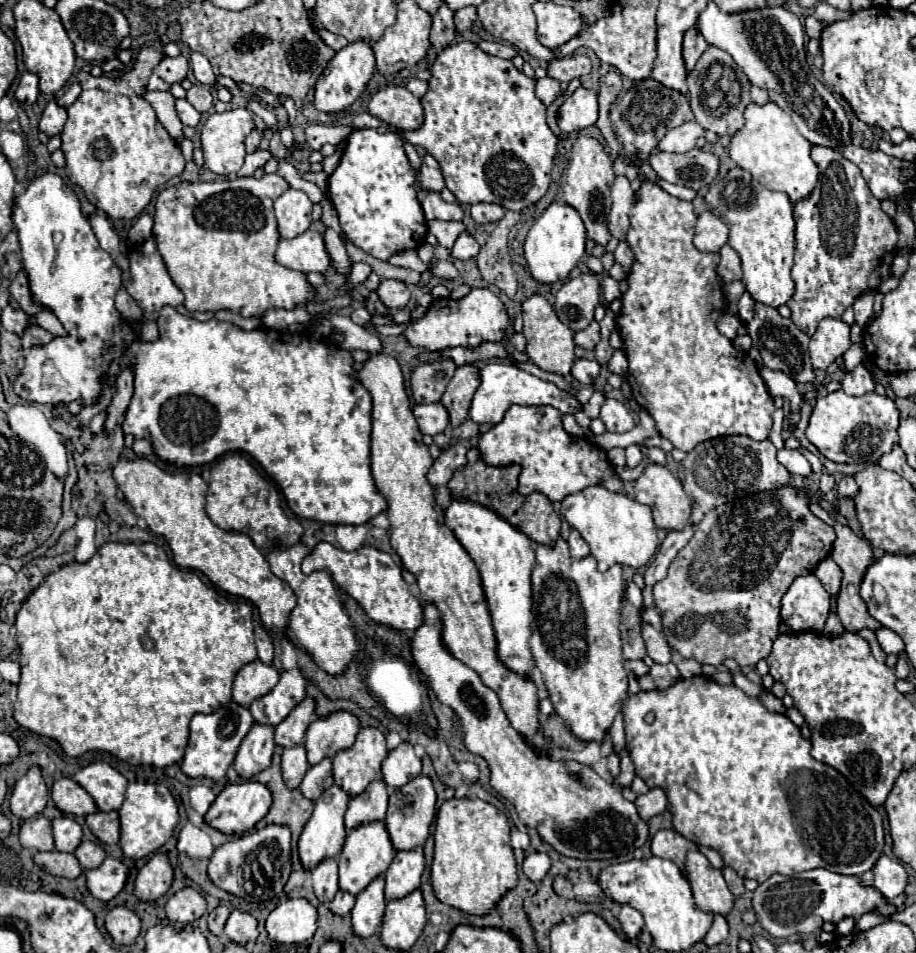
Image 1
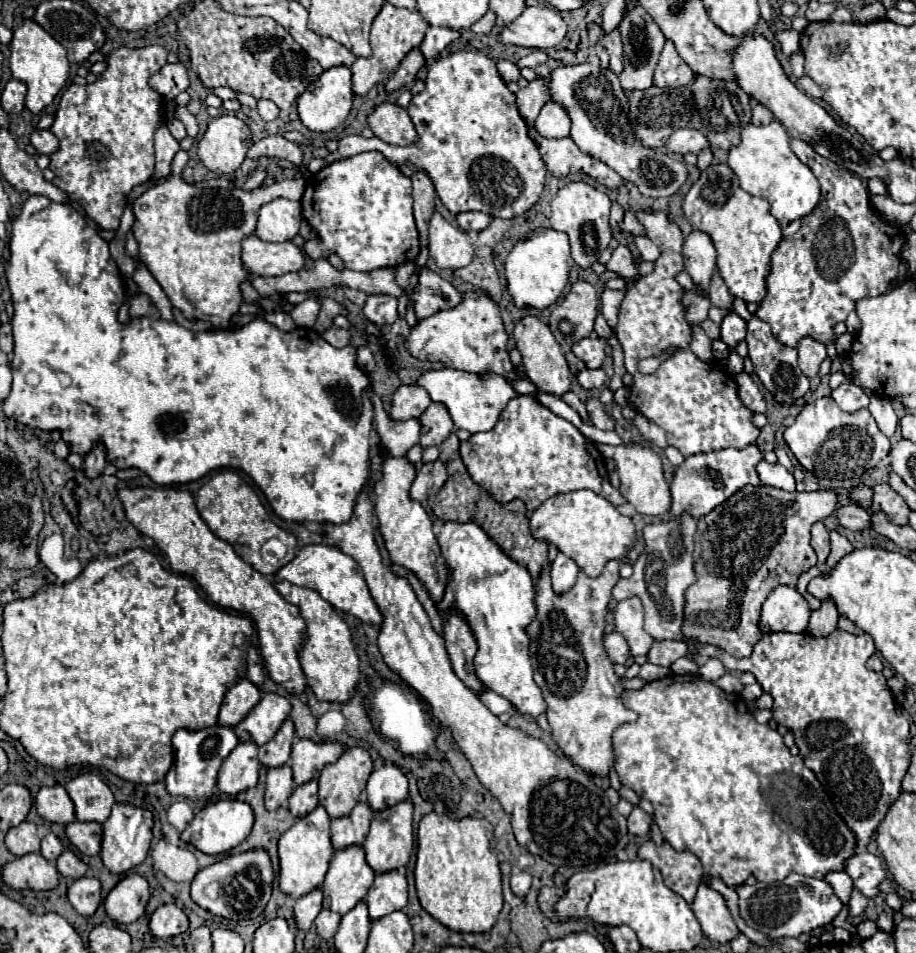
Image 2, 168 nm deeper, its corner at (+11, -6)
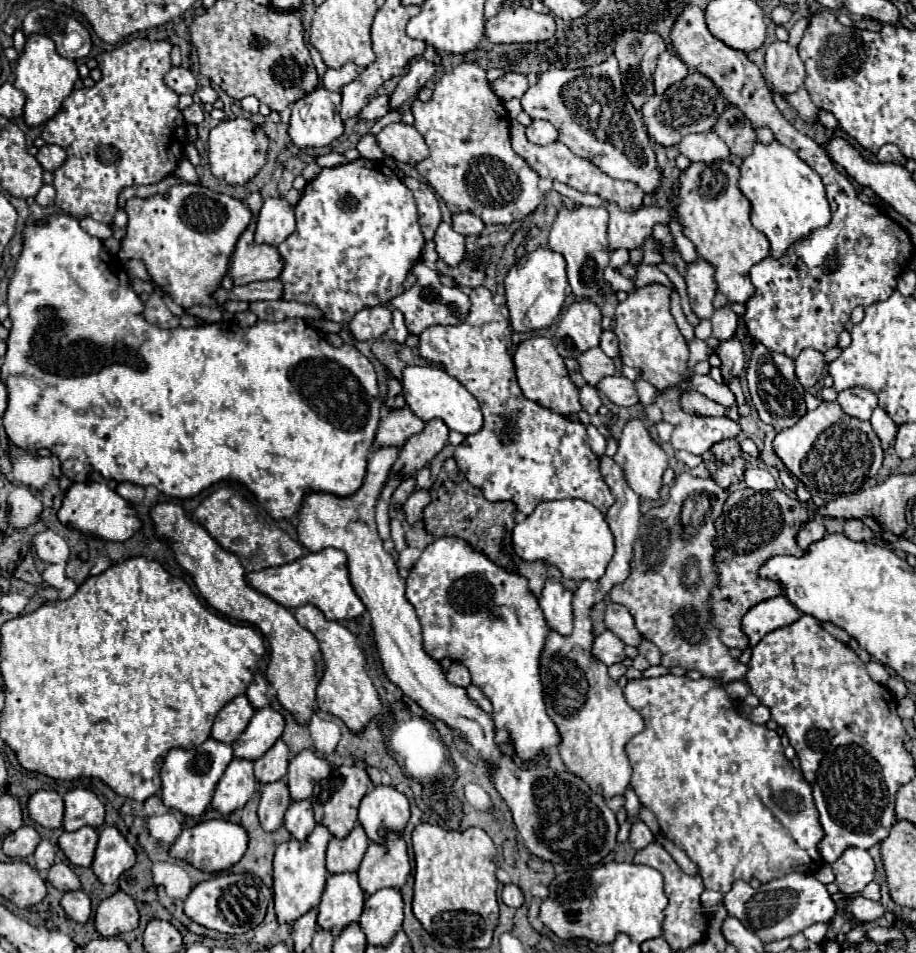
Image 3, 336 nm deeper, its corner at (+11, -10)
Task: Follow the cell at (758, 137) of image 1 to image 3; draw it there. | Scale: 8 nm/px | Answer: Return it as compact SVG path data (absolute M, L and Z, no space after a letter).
M755 141L753 153L743 159L739 171L739 189L751 201L753 209L751 223L767 235L773 257L785 255L791 243L803 239L815 227L827 225L831 221L821 177L807 163L803 163L795 151L781 145L779 141L769 145Z

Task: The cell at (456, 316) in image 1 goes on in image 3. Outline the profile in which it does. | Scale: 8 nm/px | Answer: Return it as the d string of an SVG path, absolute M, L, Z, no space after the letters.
M485 287L473 289L471 295L469 295L469 299L471 299L471 309L469 309L469 315L467 315L465 323L455 325L455 327L447 327L447 325L433 325L433 327L429 327L429 329L425 329L425 331L419 335L419 347L417 347L417 349L419 349L419 355L421 355L425 361L443 365L445 371L447 371L451 377L455 377L455 379L479 401L479 405L481 405L481 411L483 411L483 417L485 417L483 429L481 429L479 433L475 433L475 435L465 437L465 441L455 447L455 461L457 461L459 469L465 473L465 477L469 479L469 483L471 483L473 487L479 487L479 489L483 491L483 495L485 495L487 501L513 501L513 503L517 505L517 509L519 509L521 513L525 513L525 515L531 515L533 509L535 509L539 503L551 501L551 499L583 499L583 501L593 503L599 511L605 513L605 511L615 503L615 499L613 499L613 495L611 495L607 483L603 481L603 477L601 477L601 473L599 473L599 457L591 451L591 447L589 447L589 443L587 443L585 425L583 425L583 423L577 423L577 421L567 421L567 419L563 419L561 415L557 415L557 413L553 413L553 411L549 411L549 409L545 409L545 407L541 407L541 405L537 405L537 403L533 403L533 401L529 401L529 399L523 395L523 391L521 391L521 387L519 387L519 383L517 383L515 365L513 365L513 355L509 353L509 349L511 349L511 323L509 323L509 311L507 311L507 307L505 307L505 305L495 305L491 291L487 291Z

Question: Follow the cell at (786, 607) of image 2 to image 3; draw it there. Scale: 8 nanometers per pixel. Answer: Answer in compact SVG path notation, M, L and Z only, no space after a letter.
M783 595L761 601L759 605L751 607L747 611L747 615L743 617L743 623L741 623L745 635L749 637L749 651L767 633L795 623L795 619L799 619L801 615L803 613L795 611L795 607L791 607L791 603L787 603L787 599L783 599Z

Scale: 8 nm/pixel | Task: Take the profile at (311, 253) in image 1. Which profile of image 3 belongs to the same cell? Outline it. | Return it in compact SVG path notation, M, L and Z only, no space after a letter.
M247 229L237 241L235 253L231 257L229 275L235 285L247 285L253 281L277 279L285 263L279 249L265 243L255 243L253 233Z

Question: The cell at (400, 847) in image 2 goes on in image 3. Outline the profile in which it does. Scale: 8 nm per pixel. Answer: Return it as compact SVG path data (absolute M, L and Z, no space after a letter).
M389 831L383 843L369 843L357 875L363 891L373 895L383 887L403 887L409 871L407 845L399 831Z

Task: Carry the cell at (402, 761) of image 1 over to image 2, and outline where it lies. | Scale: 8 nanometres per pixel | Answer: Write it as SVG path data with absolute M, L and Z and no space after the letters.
M397 765L375 769L367 781L365 801L373 811L383 811L407 799L407 777Z

